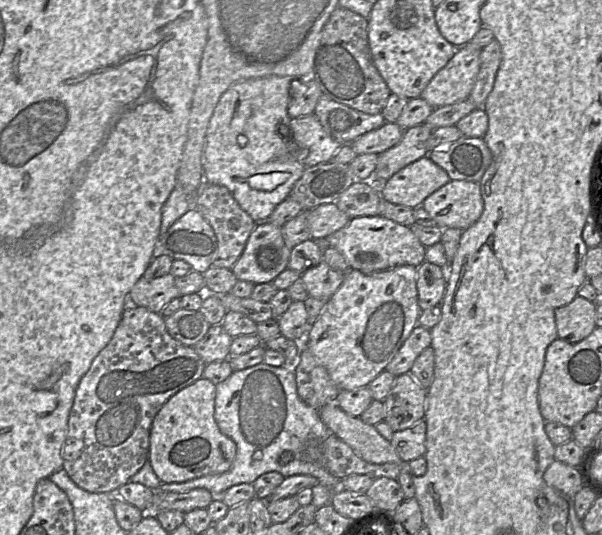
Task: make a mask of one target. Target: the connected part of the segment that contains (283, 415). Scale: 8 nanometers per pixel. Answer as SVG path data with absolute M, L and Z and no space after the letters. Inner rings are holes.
M265 363L234 371L226 380L216 385L214 419L223 434L231 438L237 447L236 456L231 468L220 474L207 475L185 482L162 483L155 474L150 461L132 476L130 482L140 483L155 491L186 493L197 488L204 488L220 497L225 491L238 484L252 484L259 476L267 472L278 472L285 478L293 475L310 475L332 491L339 490L340 481L325 468L301 460L301 453L308 440L326 440L333 433L326 427L319 416L319 410L308 406L297 393L295 373L291 366L274 367ZM284 451L291 451L294 459L286 464L279 463L279 456Z

